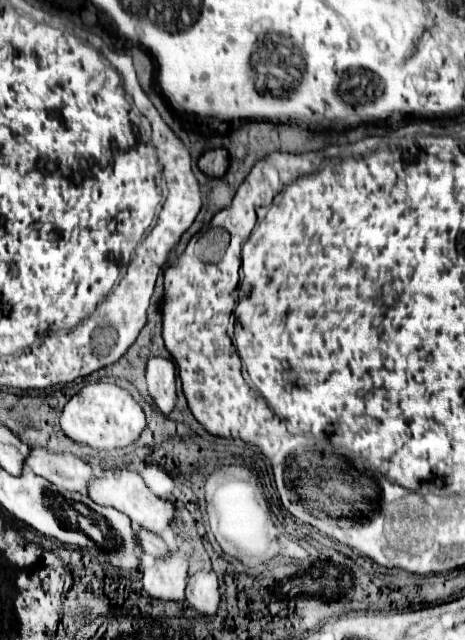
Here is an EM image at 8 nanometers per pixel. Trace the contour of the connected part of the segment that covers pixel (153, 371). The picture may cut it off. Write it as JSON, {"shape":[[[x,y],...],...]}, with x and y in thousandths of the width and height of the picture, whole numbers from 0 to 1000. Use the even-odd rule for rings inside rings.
{"shape":[[[327,556],[318,563],[314,575],[314,594],[318,594],[318,613],[340,634],[348,647],[366,647],[374,638],[374,566],[353,556]]]}

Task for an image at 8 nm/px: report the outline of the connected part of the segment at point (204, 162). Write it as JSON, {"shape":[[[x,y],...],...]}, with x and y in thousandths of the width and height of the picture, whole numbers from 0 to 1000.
{"shape":[[[460,231],[430,244],[426,263],[447,275],[482,275],[482,269],[490,263],[490,247],[495,247],[495,241],[486,231]]]}

